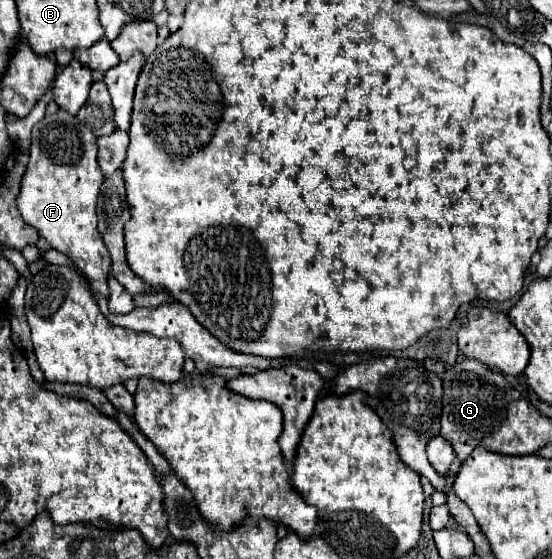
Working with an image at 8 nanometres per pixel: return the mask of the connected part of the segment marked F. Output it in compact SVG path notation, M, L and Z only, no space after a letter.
M58 110L58 114L40 120L32 130L30 162L22 178L18 210L26 224L34 226L54 250L66 254L84 272L92 290L108 298L106 280L112 260L96 228L96 200L104 180L96 152L96 136L76 116Z

